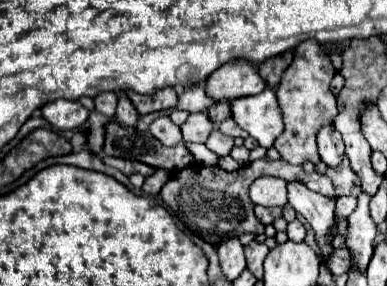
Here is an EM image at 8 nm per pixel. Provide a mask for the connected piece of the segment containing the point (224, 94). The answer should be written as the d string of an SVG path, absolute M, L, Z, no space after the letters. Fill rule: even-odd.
M233 60L233 64L223 64L205 82L205 92L211 100L235 100L243 96L253 96L265 90L265 80L257 74L255 66L245 64L245 60Z

